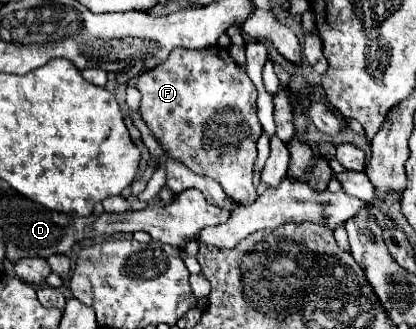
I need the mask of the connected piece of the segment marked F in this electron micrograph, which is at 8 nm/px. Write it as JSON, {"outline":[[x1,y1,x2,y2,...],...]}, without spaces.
{"outline":[[210,46,202,50,172,50,166,62,138,76,138,90,142,94,142,120,146,122,158,144,164,148,168,158,182,162,196,174,214,178,226,190,226,194,230,194,230,198,234,198,242,206,248,206,250,202,254,202,254,198,258,198,252,180,256,142,262,134,262,126,256,116,256,86,248,78,246,68,238,66,226,48]]}

